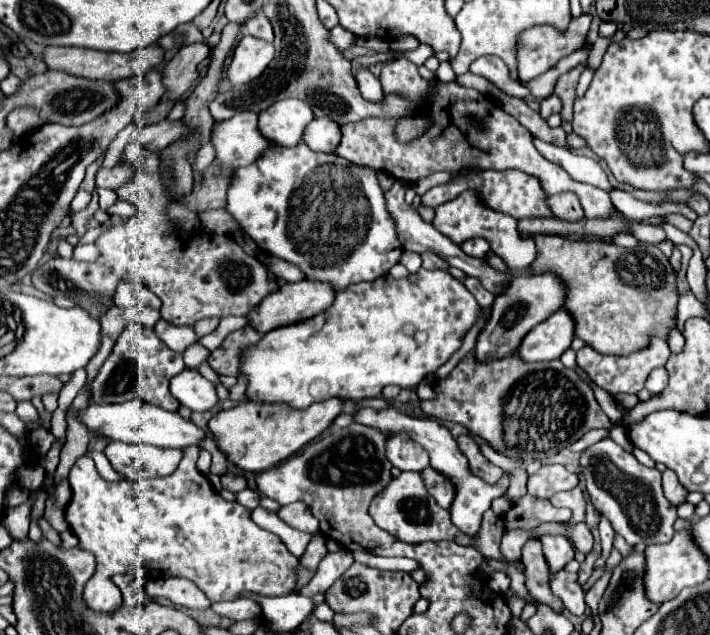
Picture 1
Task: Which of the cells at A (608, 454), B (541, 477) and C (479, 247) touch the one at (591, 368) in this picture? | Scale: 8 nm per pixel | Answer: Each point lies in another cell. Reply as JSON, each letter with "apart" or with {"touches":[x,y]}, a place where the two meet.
{"A":"apart","B":"apart","C":"apart"}

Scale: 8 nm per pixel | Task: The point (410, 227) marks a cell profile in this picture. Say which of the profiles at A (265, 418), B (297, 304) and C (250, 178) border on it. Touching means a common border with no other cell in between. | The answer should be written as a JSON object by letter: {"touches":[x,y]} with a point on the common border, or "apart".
{"A":"apart","B":"apart","C":{"touches":[393,220]}}

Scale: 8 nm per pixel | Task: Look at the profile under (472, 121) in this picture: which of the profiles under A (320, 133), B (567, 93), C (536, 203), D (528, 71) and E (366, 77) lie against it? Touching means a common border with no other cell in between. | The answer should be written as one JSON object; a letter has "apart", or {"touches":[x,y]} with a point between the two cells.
{"A":{"touches":[340,139]},"B":"apart","C":{"touches":[523,172]},"D":"apart","E":{"touches":[381,86]}}

